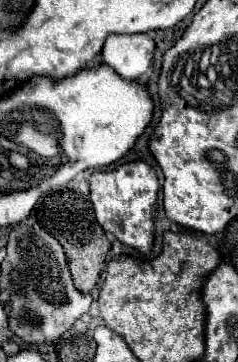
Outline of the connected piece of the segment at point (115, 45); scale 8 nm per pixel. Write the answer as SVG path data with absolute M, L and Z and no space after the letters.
M109 34L101 50L101 62L113 68L123 80L139 80L141 74L145 74L147 68L151 66L153 52L155 52L155 42L149 34Z

